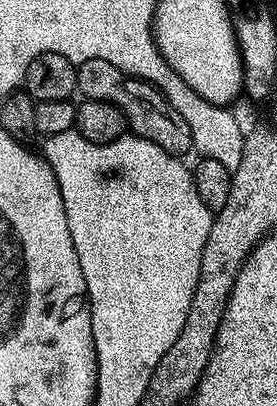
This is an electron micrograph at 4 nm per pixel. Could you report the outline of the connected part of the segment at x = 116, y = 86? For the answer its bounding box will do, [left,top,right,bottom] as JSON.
[77,59,192,155]

